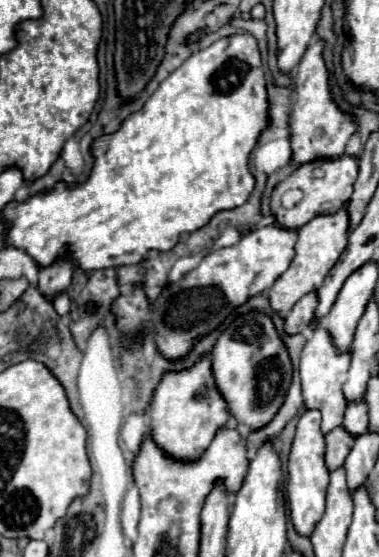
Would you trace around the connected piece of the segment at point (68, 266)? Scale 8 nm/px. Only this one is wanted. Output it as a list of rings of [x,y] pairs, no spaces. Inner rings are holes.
[[[57,260],[55,264],[39,270],[37,288],[47,300],[51,300],[51,298],[55,298],[57,294],[61,294],[69,288],[71,274],[73,274],[71,260]]]

